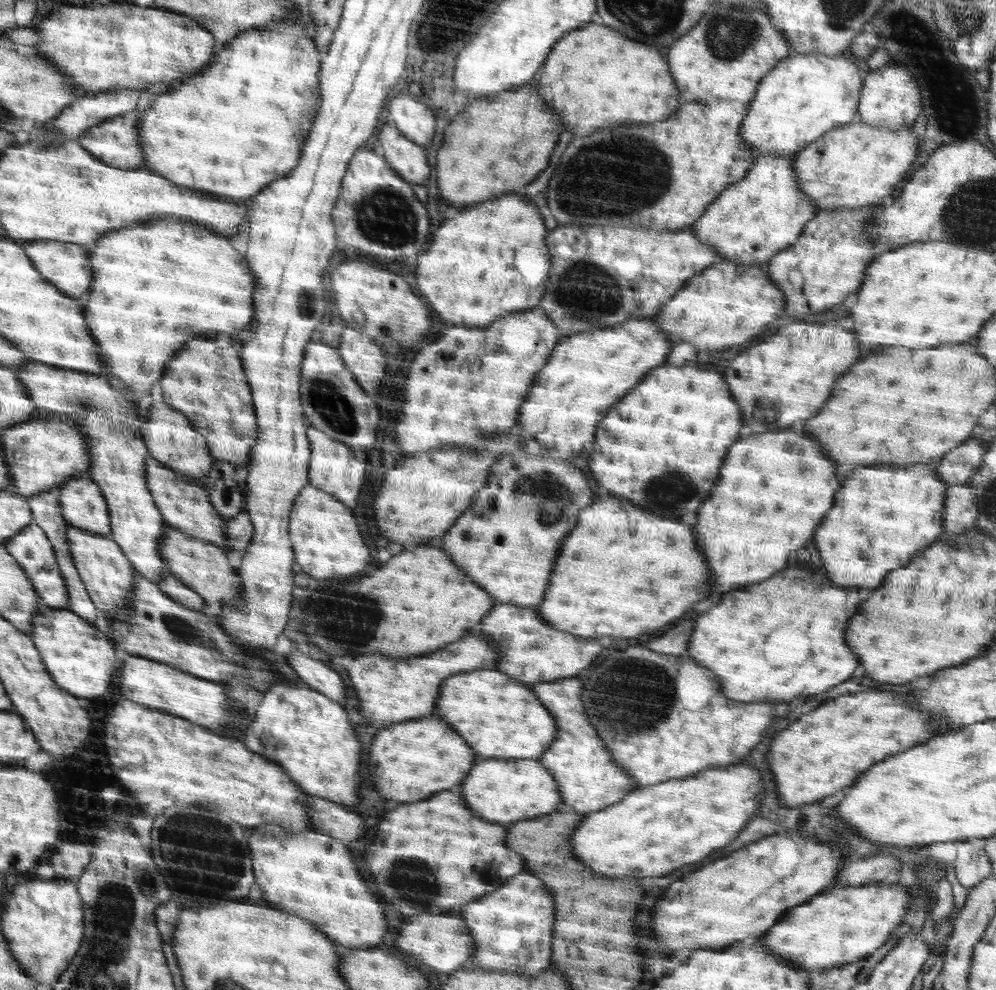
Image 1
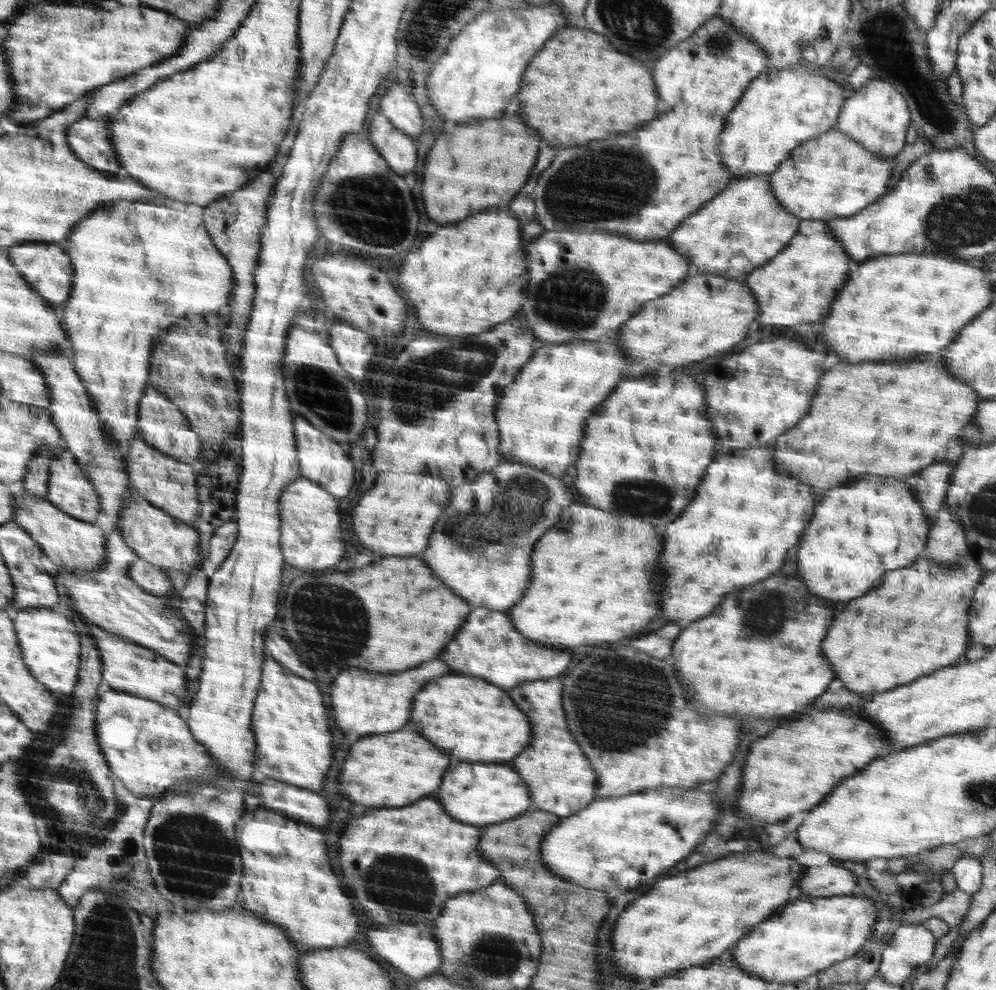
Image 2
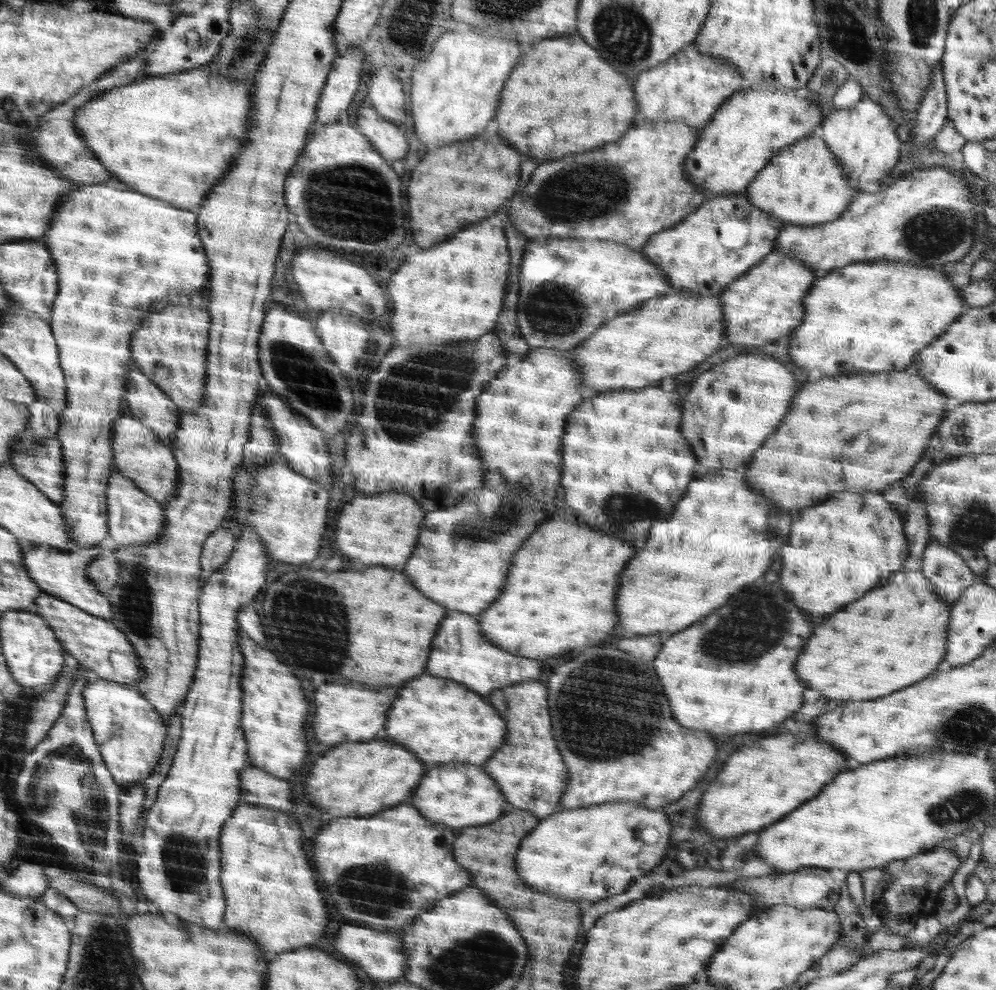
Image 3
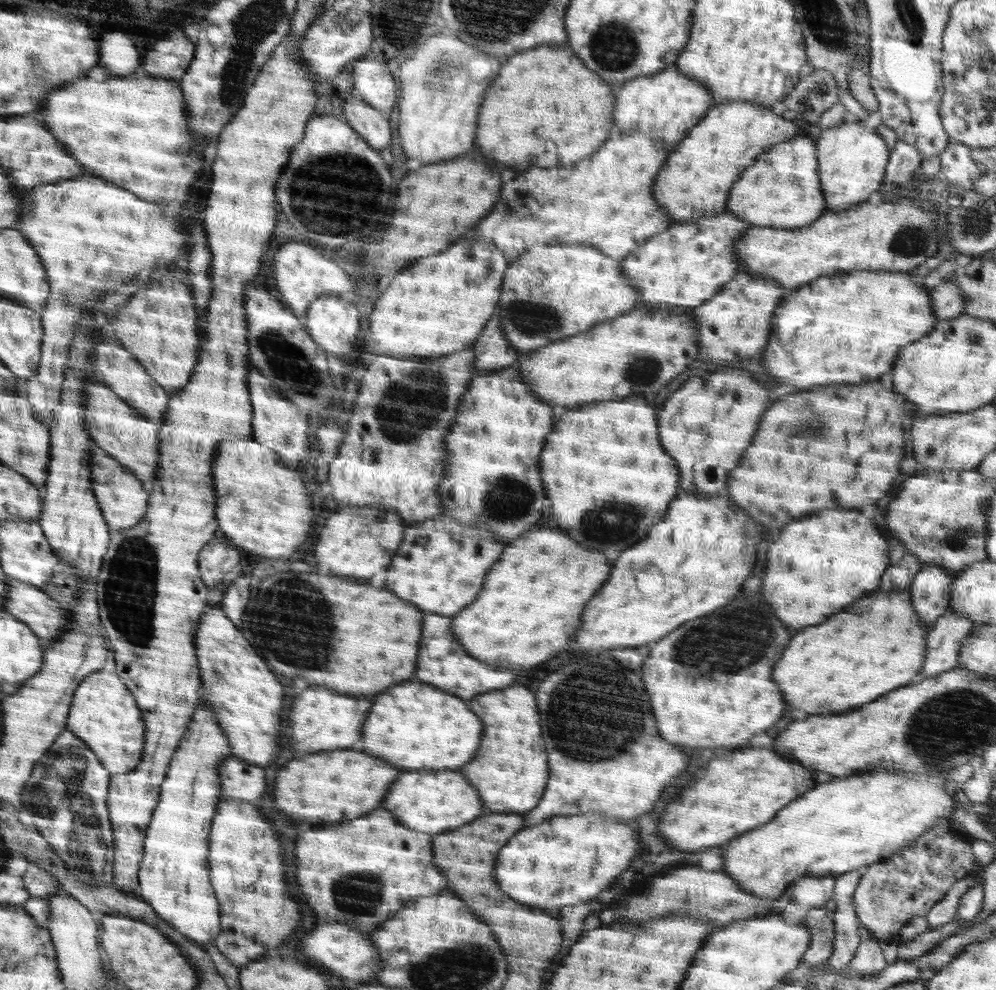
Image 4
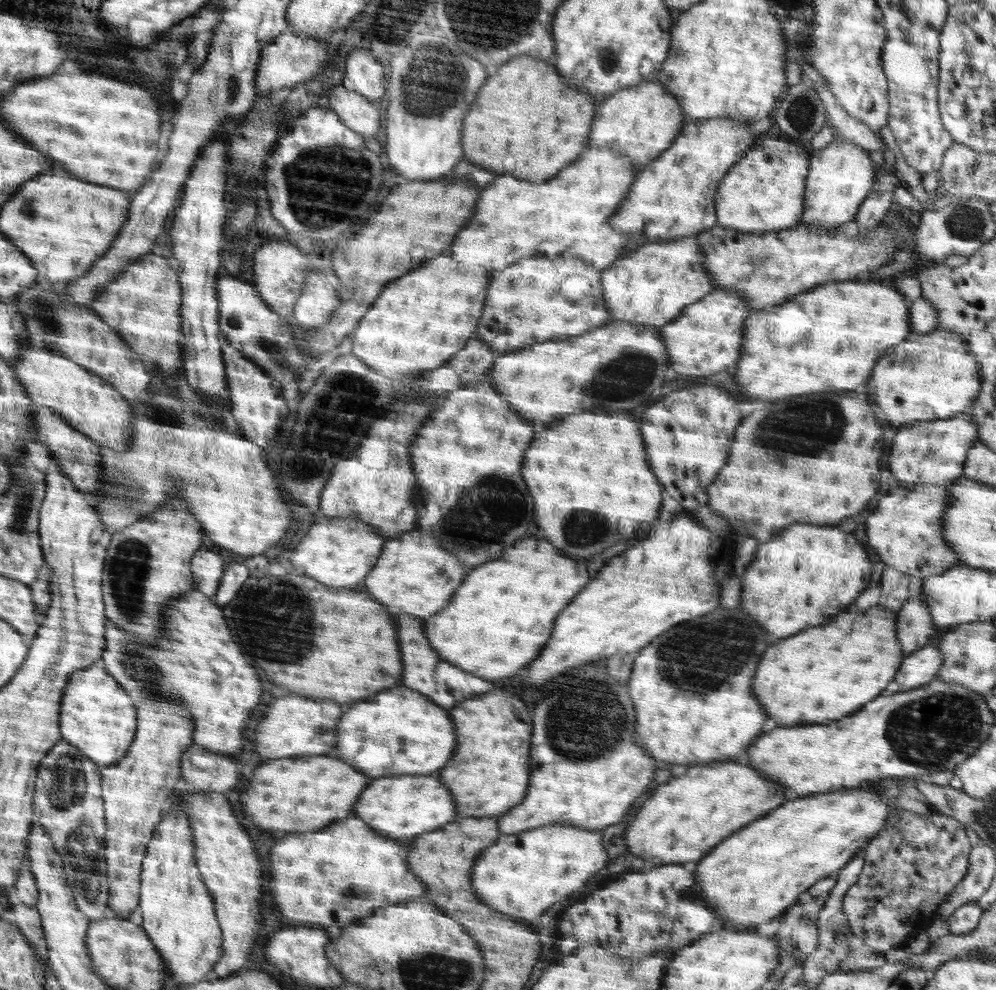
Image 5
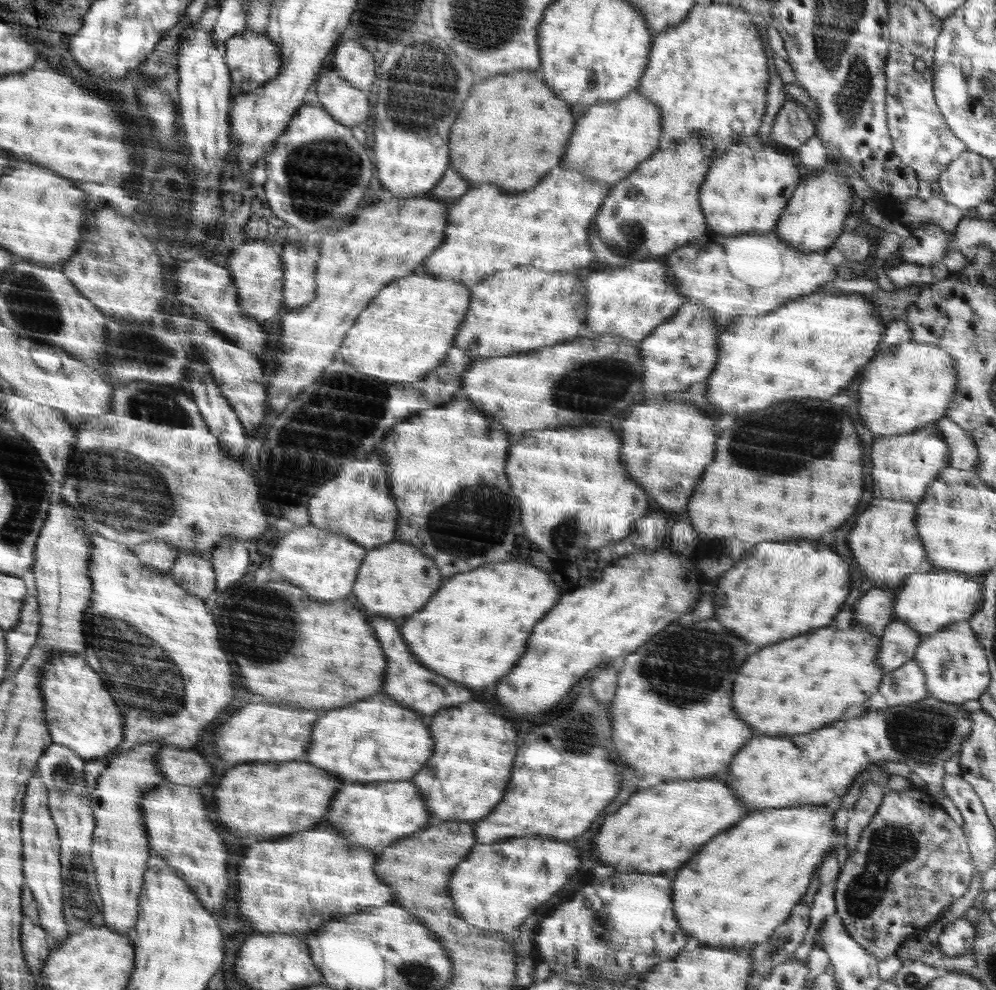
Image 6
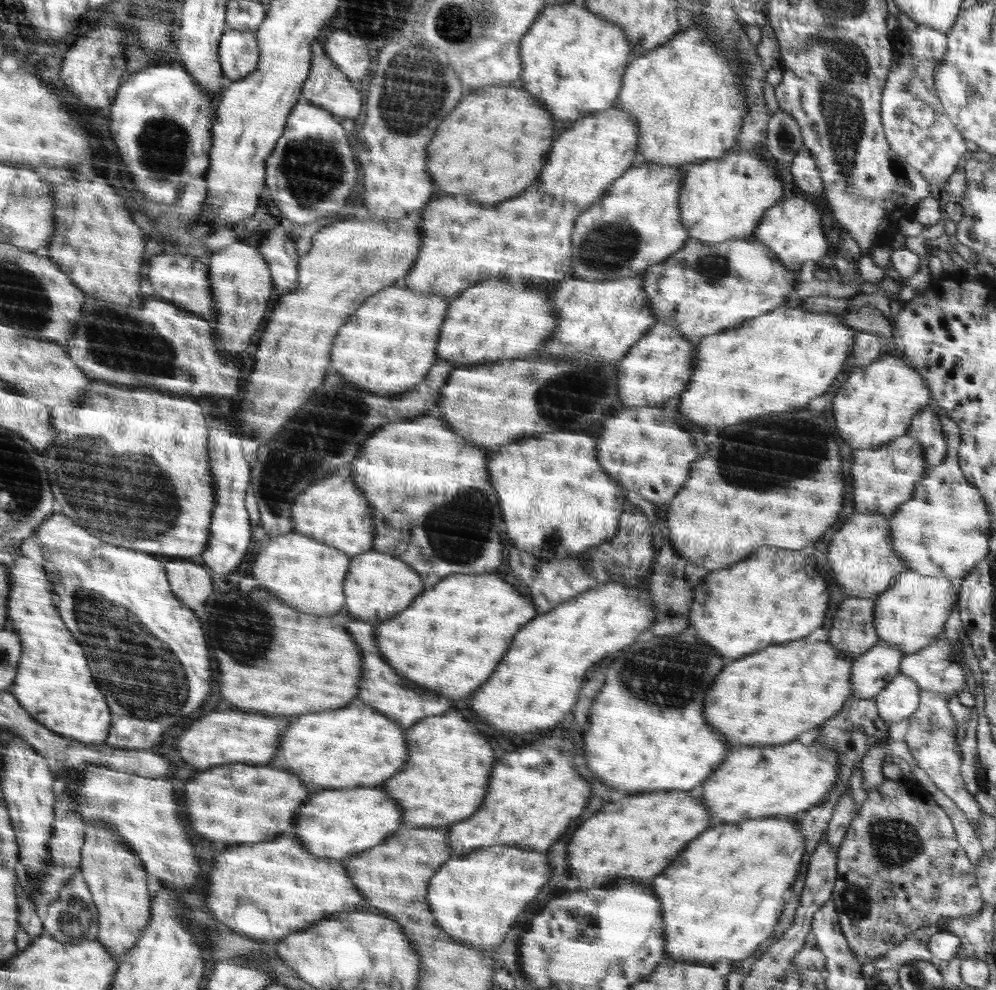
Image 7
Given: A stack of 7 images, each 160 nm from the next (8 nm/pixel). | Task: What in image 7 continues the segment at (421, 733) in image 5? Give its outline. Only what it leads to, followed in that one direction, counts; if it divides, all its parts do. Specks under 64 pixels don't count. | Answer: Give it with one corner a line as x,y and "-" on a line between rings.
359,701
344,707
324,712
297,715
298,722
292,722
290,730
286,730
286,738
282,738
282,754
274,758
274,766
282,766
282,770
294,770
294,774
302,774
302,782
310,782
310,788
354,789
363,786
380,786
390,777
399,774
405,768
409,758
408,738
405,738
405,727
396,719
388,718
377,707
368,706

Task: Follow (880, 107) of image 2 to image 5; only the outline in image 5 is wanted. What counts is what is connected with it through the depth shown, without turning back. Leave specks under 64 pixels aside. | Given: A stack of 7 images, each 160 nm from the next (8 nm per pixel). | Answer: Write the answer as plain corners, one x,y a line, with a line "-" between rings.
845,138
833,139
826,148
814,150
806,180
805,210
798,224
836,228
854,221
859,206
876,180
873,170
869,151

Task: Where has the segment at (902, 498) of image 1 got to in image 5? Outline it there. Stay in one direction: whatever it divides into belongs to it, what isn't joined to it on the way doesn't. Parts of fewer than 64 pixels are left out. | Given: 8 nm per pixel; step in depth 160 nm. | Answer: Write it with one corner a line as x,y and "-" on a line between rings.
790,526
778,538
758,546
756,558
742,576
742,612
766,626
776,638
830,622
846,606
853,606
869,583
872,562
865,545
852,532
844,534
836,526

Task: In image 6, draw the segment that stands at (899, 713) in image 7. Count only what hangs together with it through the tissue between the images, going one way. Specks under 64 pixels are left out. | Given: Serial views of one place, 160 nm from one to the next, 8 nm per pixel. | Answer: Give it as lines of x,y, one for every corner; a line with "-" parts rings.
910,660
882,675
877,692
884,696
888,706
918,702
927,696
924,671
915,660

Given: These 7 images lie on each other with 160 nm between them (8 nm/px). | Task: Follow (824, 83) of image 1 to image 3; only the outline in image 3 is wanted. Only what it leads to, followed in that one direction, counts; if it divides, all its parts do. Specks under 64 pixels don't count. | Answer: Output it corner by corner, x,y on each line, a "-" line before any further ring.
759,86
734,93
717,110
713,120
701,130
700,140
686,160
685,169
689,171
689,178
692,178
693,182
699,183
700,190
704,187
706,200
734,192
743,192
750,181
757,178
761,170
769,164
770,160
776,158
786,147
806,138
822,122
820,105
817,103
813,105
812,99
808,98
806,88
774,90
769,86

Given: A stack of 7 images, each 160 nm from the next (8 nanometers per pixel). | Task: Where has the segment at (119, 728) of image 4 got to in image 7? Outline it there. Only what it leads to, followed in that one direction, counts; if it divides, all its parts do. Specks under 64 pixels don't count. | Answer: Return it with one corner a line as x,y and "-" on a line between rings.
20,553
4,559
12,574
7,628
13,628
22,645
12,690
16,700
33,719
82,744
100,745
107,739
111,714
106,699
94,684
82,645
68,632
55,603
55,595
44,567

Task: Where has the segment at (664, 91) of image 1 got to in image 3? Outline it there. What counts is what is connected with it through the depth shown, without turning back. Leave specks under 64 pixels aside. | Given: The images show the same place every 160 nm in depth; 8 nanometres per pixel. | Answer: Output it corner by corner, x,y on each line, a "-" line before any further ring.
577,32
574,36
548,38
522,56
522,66
514,70
502,110
498,110
494,122
498,122
502,138
510,138
516,150
540,164
566,154
594,150
606,142
620,140
624,130
639,121
632,86
635,82
604,62

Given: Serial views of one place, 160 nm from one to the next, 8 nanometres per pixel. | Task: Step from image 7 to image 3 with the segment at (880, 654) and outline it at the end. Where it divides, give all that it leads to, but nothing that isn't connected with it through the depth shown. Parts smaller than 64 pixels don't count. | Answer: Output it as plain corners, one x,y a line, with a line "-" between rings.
937,540
927,544
921,559
921,573
929,580
937,597
948,604
954,604
968,585
978,581
965,560

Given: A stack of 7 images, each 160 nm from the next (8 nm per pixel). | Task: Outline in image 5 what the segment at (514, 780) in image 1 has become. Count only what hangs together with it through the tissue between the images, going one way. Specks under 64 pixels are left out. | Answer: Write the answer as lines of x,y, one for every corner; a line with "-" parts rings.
398,775
374,780
360,796
352,816
362,818
385,838
416,838
458,818
454,798
438,775

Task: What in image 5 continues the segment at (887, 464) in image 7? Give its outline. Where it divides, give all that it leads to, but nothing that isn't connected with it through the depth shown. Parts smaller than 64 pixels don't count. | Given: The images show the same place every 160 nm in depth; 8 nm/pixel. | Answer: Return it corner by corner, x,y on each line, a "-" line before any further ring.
965,412
958,413
953,418
936,421
917,421
899,428
892,438
888,466
891,477
898,484
944,484
949,485
962,476
963,462
972,445
980,442
978,427
974,419

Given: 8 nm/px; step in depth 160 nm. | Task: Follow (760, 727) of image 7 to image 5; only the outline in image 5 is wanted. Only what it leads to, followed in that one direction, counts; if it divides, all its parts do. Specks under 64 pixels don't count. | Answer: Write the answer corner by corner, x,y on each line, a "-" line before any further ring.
875,604
862,612
838,614
838,618
826,626
804,630
794,638
786,638
770,646
770,654
762,658
762,670
758,670
758,682
754,682
754,690
758,690
758,698
766,702
766,710
770,710
770,718
776,720
778,726
837,721
880,696
901,668
905,657
901,648
898,643
897,612

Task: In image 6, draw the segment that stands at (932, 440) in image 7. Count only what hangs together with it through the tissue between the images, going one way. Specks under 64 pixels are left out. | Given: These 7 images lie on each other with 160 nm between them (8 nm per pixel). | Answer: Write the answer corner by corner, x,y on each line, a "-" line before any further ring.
947,417
940,418
935,424
942,439
946,439
949,446
949,465
960,470
975,472
978,453
971,435

